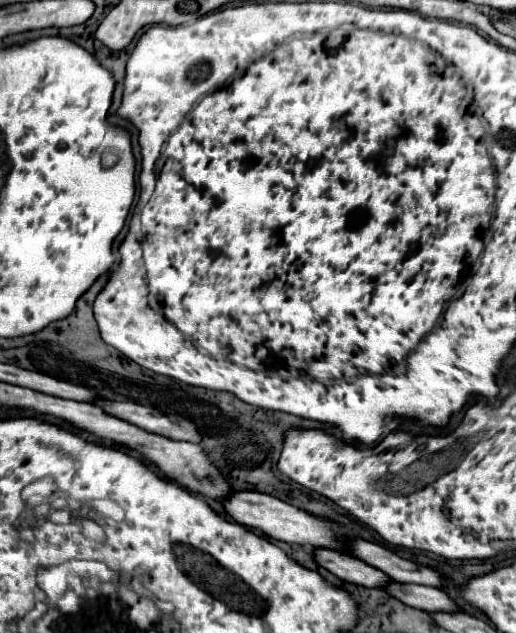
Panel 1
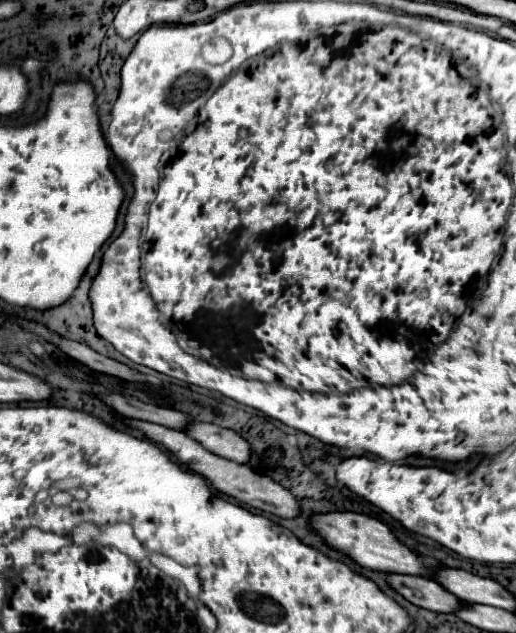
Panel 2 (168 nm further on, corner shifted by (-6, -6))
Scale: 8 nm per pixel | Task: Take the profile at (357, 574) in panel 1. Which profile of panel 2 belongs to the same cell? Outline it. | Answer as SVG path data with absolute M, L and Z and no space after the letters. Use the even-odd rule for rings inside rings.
M389 575L387 581L407 601L423 609L431 609L437 613L455 613L463 605L459 597L443 589L435 579L413 577L413 575Z

